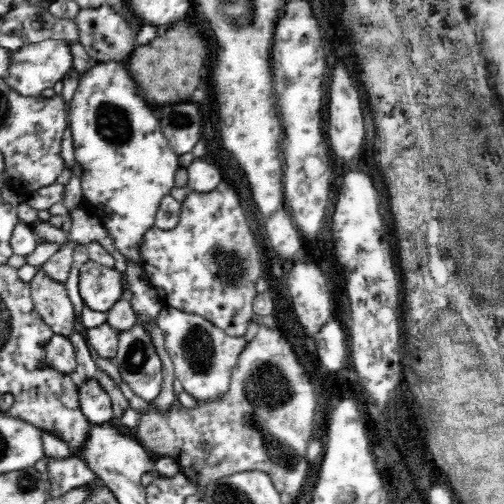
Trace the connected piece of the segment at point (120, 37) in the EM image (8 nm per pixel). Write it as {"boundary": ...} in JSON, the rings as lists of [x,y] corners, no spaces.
{"boundary":[[[108,3],[100,4],[96,8],[79,8],[75,19],[80,26],[80,33],[82,33],[79,42],[84,46],[89,56],[98,63],[125,63],[131,55],[130,52],[134,50],[136,30],[130,28],[128,20],[120,14],[120,10],[116,11]]]}

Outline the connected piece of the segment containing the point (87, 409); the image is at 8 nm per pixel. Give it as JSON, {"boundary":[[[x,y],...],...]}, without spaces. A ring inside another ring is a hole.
{"boundary":[[[93,376],[82,378],[82,382],[77,385],[76,395],[78,395],[78,406],[88,422],[93,424],[110,425],[115,418],[111,398],[105,389],[104,384],[100,384]]]}

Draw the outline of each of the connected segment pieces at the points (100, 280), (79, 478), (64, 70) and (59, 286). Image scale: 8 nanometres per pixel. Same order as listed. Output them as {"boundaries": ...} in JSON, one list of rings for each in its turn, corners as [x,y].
{"boundaries":[[[[89,258],[88,262],[78,264],[78,290],[83,304],[90,310],[106,312],[122,295],[121,274],[109,270]]],[[[45,454],[44,457],[46,457],[46,473],[51,485],[51,491],[48,494],[52,496],[60,496],[72,490],[81,489],[88,482],[105,486],[76,454],[64,456],[64,458]]],[[[43,40],[8,50],[8,66],[2,74],[2,81],[24,98],[40,97],[46,88],[54,88],[56,82],[66,78],[72,68],[72,50],[67,42]]],[[[37,272],[29,288],[36,314],[54,333],[68,337],[75,317],[64,284]]]]}

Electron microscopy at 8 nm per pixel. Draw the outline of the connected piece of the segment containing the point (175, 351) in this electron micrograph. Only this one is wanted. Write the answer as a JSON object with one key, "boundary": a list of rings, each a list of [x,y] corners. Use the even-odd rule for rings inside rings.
{"boundary":[[[164,304],[155,320],[164,333],[166,349],[172,357],[175,377],[183,389],[195,398],[212,398],[222,394],[231,378],[237,358],[246,347],[243,337],[227,336],[222,329],[198,315],[182,312]]]}

